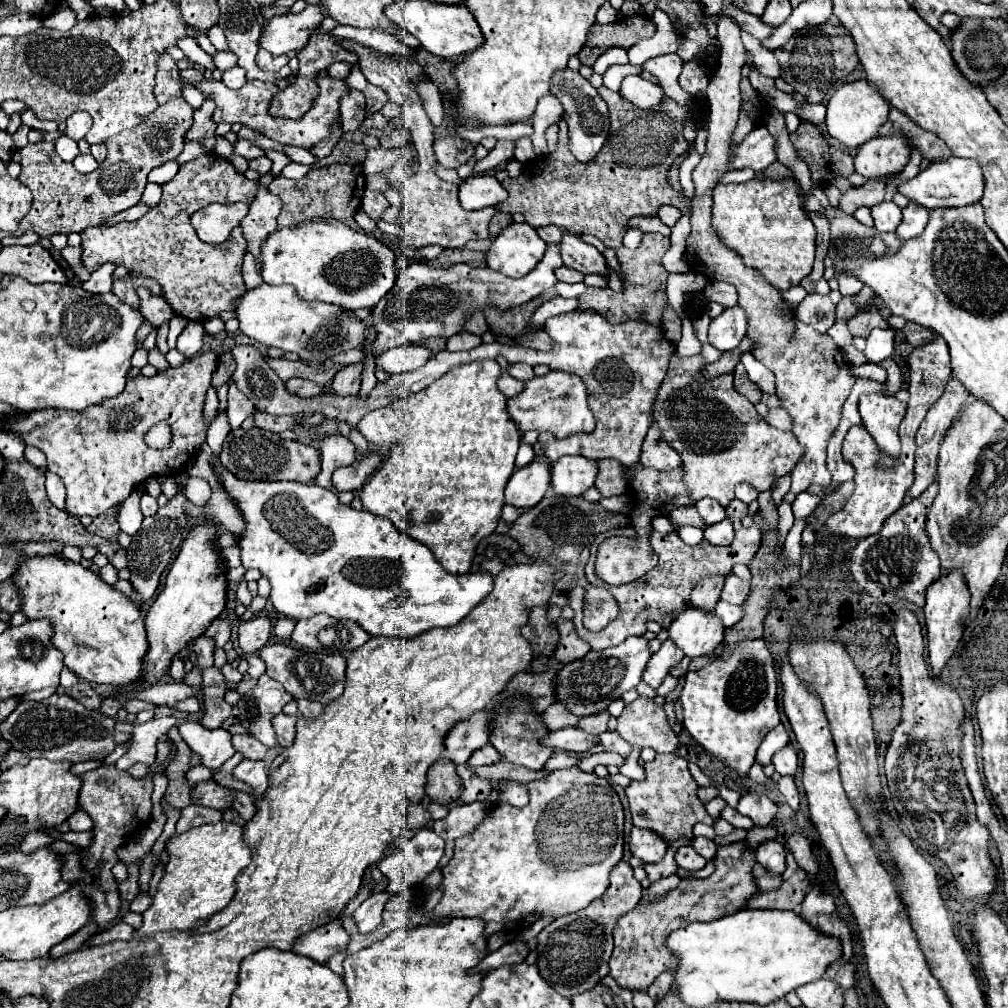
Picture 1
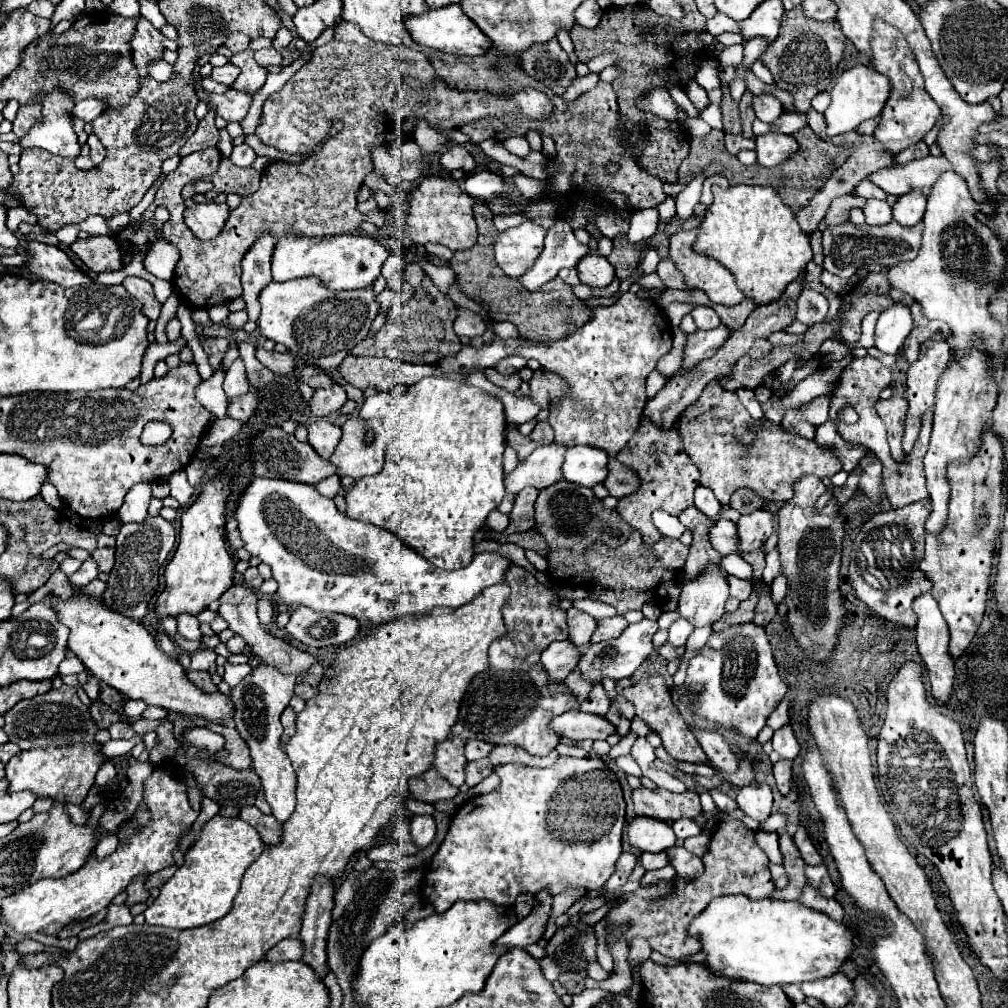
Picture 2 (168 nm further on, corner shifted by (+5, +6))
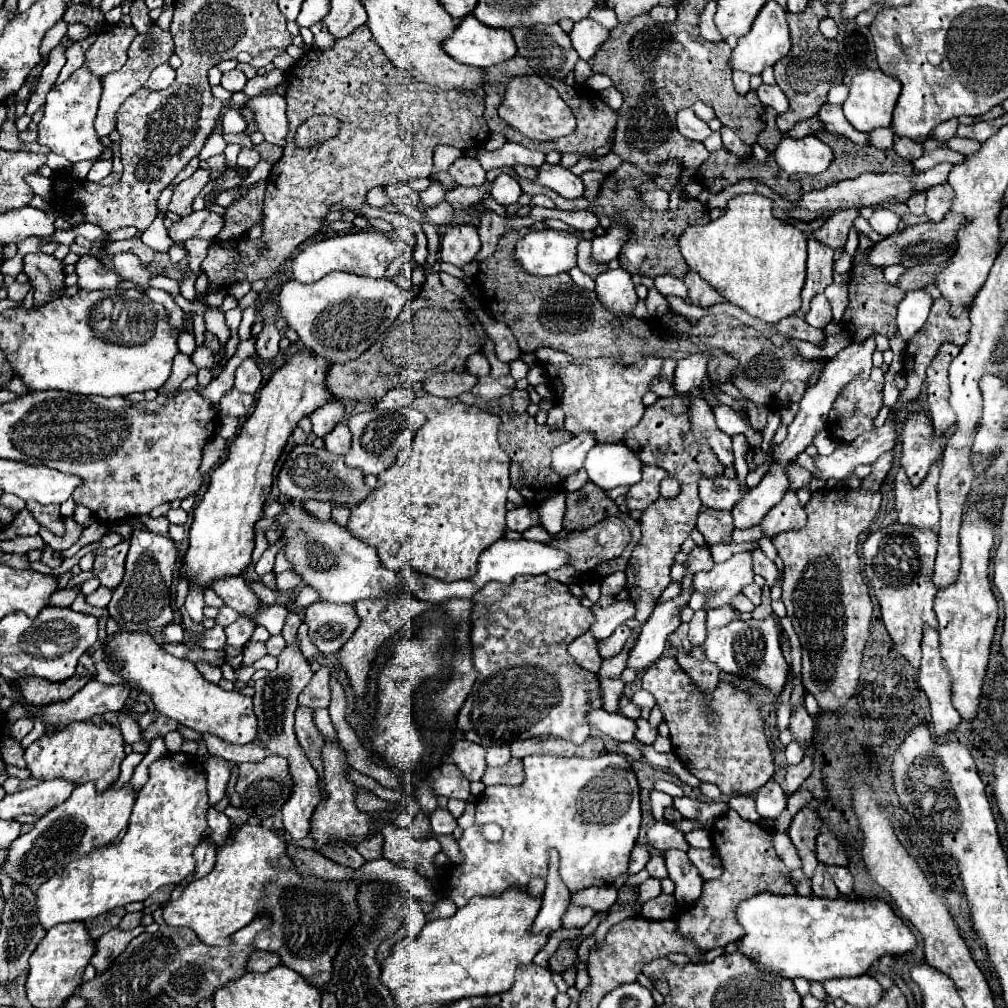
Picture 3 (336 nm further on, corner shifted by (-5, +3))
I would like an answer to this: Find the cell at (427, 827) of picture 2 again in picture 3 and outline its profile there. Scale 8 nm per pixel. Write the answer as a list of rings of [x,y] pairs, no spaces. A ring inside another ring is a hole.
[[[436,810],[430,814],[430,822],[432,822],[432,830],[434,834],[452,834],[452,830],[456,828],[456,818],[448,812],[448,810]]]

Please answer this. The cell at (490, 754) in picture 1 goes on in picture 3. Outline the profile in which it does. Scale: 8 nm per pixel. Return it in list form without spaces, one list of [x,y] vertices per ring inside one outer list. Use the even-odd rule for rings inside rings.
[[[501,744],[486,749],[486,763],[488,766],[504,766],[510,760],[510,748],[508,744]]]

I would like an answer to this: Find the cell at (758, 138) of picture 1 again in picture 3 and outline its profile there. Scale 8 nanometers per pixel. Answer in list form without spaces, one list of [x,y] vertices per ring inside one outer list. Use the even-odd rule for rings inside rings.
[[[784,136],[774,152],[774,158],[788,174],[820,174],[830,166],[834,154],[832,148],[816,136],[806,136],[802,140]]]

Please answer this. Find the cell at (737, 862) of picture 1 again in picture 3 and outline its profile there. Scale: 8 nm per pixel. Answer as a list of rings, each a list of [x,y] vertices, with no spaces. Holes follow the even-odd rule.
[[[728,810],[724,816],[720,816],[714,822],[714,826],[710,828],[710,836],[714,848],[718,848],[724,874],[718,880],[704,882],[704,890],[696,906],[676,916],[682,938],[696,944],[704,952],[718,946],[726,946],[730,942],[740,940],[740,936],[744,936],[744,928],[740,928],[736,920],[736,908],[742,900],[748,900],[762,892],[773,894],[796,892],[796,886],[792,884],[790,878],[790,870],[784,866],[784,862],[776,856],[772,848],[772,832],[768,828],[748,822],[740,818],[738,812]]]

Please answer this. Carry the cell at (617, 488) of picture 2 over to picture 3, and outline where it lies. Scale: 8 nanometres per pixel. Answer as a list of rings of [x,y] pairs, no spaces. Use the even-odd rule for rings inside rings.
[[[644,466],[642,468],[642,480],[634,486],[630,486],[630,492],[626,494],[626,506],[630,510],[640,510],[644,512],[644,508],[648,508],[660,492],[660,482],[668,476],[668,472],[664,472],[662,468],[656,466]]]

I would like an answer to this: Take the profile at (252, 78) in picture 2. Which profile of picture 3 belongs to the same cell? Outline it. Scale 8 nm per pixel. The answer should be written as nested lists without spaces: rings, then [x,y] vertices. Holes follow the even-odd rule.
[[[258,94],[250,98],[246,104],[252,108],[254,120],[258,122],[258,130],[264,134],[266,142],[276,144],[280,148],[286,146],[288,134],[288,118],[286,118],[286,100],[280,94]]]

